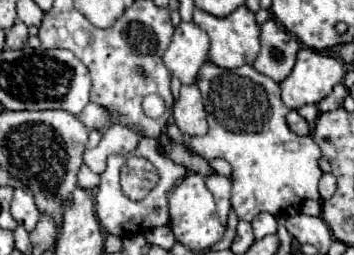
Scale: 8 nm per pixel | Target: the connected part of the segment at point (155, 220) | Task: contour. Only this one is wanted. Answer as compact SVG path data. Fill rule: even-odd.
M161 134L159 138L141 138L139 146L133 150L135 156L143 156L149 162L155 164L155 168L159 170L159 184L139 202L123 196L121 184L119 184L119 170L123 164L123 156L111 156L107 160L107 170L101 174L101 184L99 190L95 194L95 214L99 218L99 224L109 232L109 234L127 234L127 232L147 232L151 228L157 226L165 226L169 222L169 214L167 214L167 196L173 190L173 186L183 180L187 176L187 168L183 164L173 162L167 154L163 154L163 146L169 142L167 134Z

